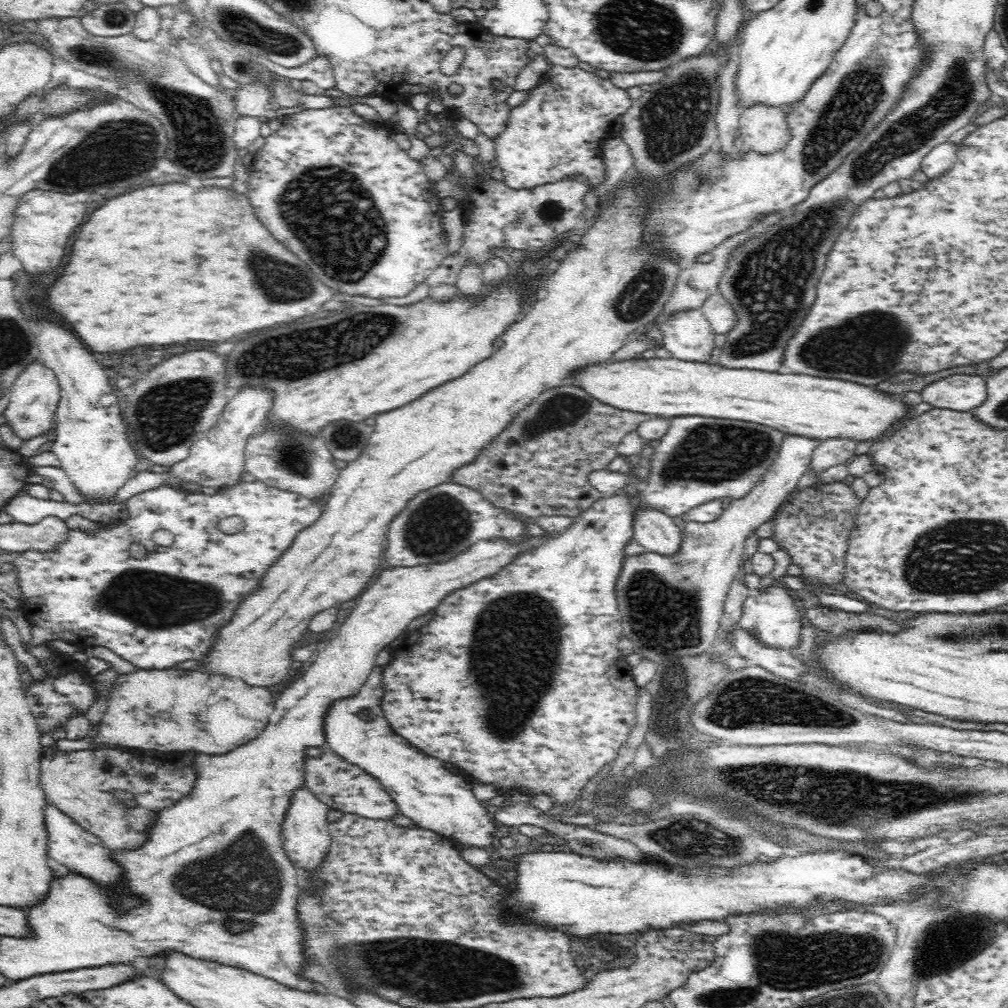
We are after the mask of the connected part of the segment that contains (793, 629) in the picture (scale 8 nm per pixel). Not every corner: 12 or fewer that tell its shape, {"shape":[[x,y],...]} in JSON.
{"shape":[[781,583],[750,589],[739,625],[770,647],[800,644],[805,623]]}

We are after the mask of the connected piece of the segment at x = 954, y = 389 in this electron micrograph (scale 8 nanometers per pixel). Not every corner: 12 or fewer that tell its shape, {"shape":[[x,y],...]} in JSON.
{"shape":[[950,374],[918,392],[923,407],[966,411],[985,397],[983,377]]}

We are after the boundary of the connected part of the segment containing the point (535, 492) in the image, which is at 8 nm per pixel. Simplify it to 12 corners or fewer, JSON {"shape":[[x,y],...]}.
{"shape":[[540,391],[450,481],[498,508],[576,517],[648,415]]}

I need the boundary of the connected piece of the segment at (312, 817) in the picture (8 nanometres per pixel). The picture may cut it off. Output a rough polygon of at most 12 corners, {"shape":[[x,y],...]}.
{"shape":[[293,790],[279,822],[282,847],[310,872],[328,850],[329,806]]}

